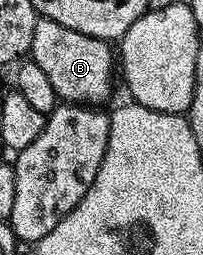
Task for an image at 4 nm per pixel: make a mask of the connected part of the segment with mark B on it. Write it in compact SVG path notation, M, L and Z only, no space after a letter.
M38 19L29 53L31 60L39 63L39 68L46 73L62 102L101 107L113 89L113 73L115 77L115 53L109 49L112 48L108 41L100 41L91 35L79 35L79 31L63 27L63 23Z

